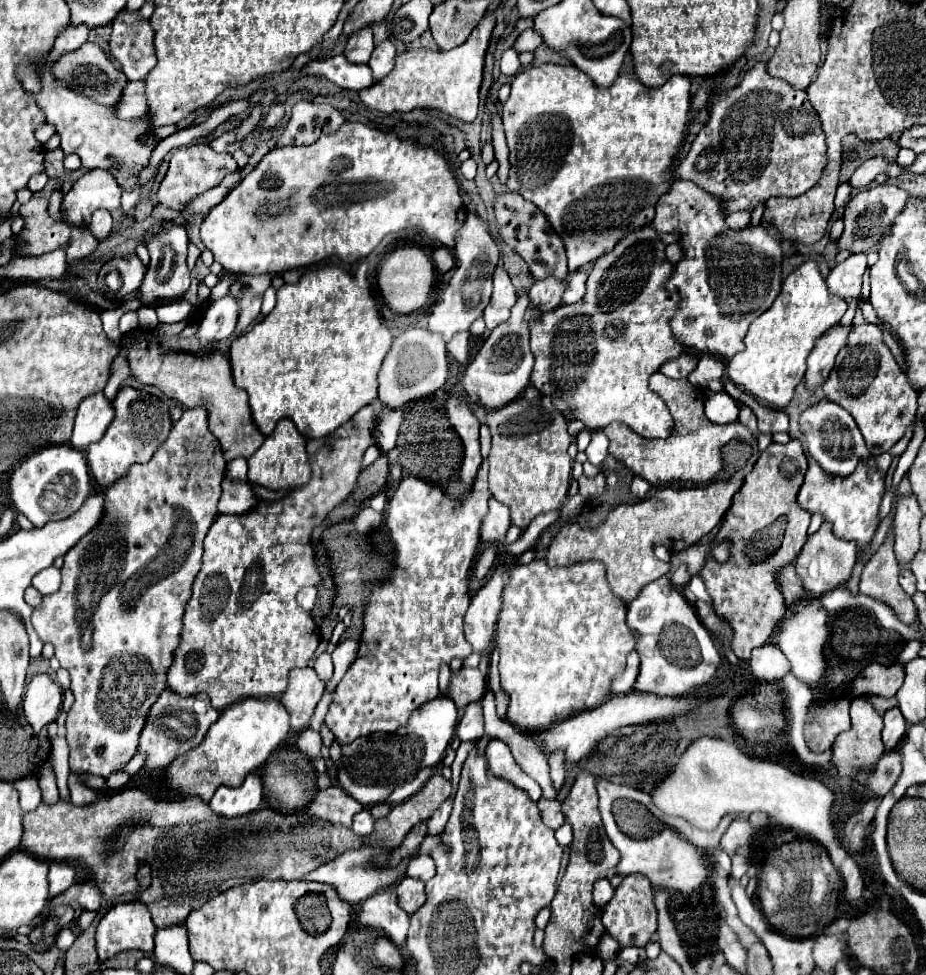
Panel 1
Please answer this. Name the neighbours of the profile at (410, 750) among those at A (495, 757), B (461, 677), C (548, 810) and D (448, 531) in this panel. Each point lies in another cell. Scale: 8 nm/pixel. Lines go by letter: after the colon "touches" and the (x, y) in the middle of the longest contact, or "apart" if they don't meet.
A: apart
B: touches (453, 703)
C: apart
D: touches (394, 729)

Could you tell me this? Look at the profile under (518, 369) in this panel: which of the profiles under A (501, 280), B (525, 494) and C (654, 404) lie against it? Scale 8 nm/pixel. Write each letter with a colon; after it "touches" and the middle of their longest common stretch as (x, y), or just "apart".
A: touches (508, 315)
B: touches (501, 406)
C: touches (531, 351)

